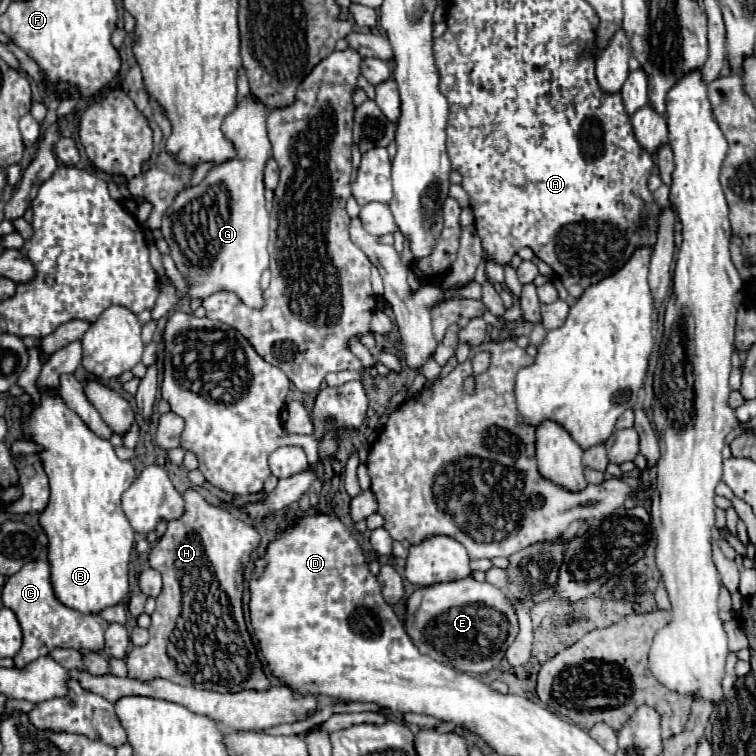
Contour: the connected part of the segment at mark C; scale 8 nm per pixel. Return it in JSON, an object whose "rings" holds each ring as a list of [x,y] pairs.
{"rings":[[[33,560],[25,564],[17,574],[9,576],[3,592],[1,592],[5,608],[13,610],[21,630],[23,630],[23,646],[15,654],[15,666],[23,668],[39,656],[47,656],[55,648],[81,648],[81,652],[101,652],[103,650],[103,632],[109,626],[99,614],[83,614],[79,610],[71,610],[63,606],[51,584],[51,568],[45,560]]]}

